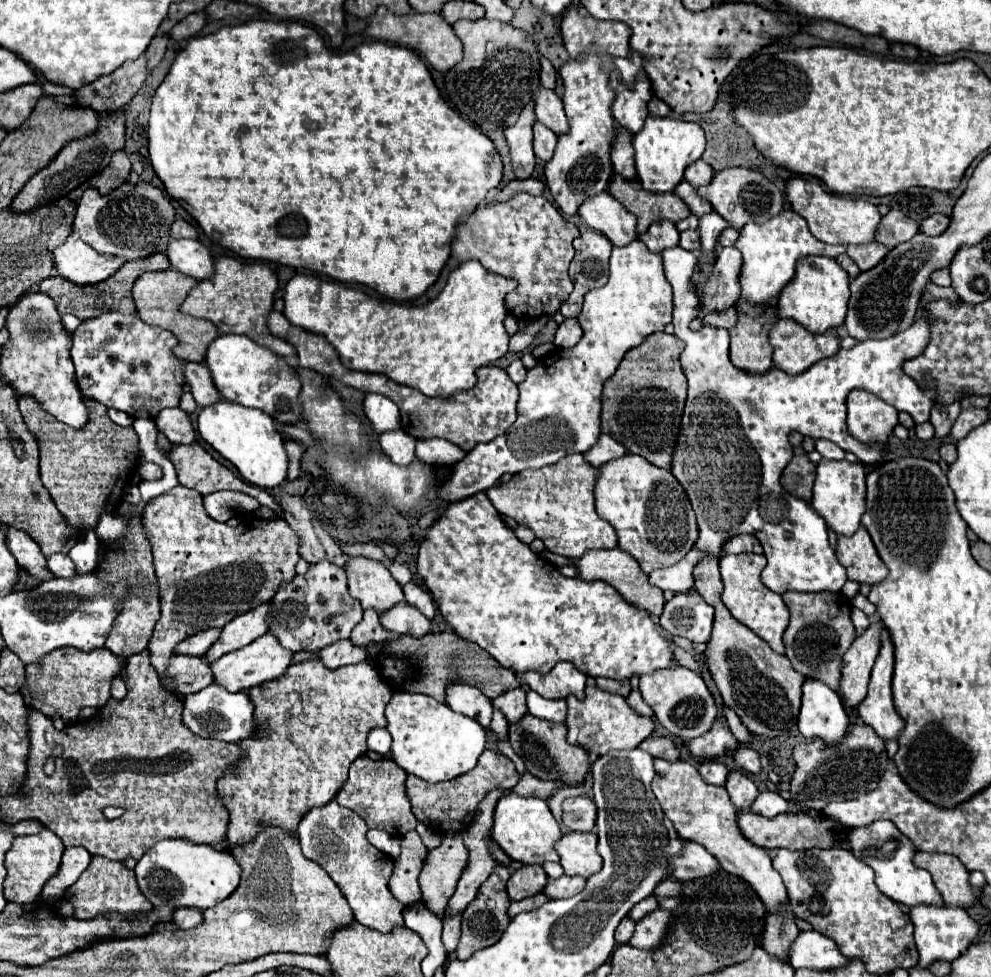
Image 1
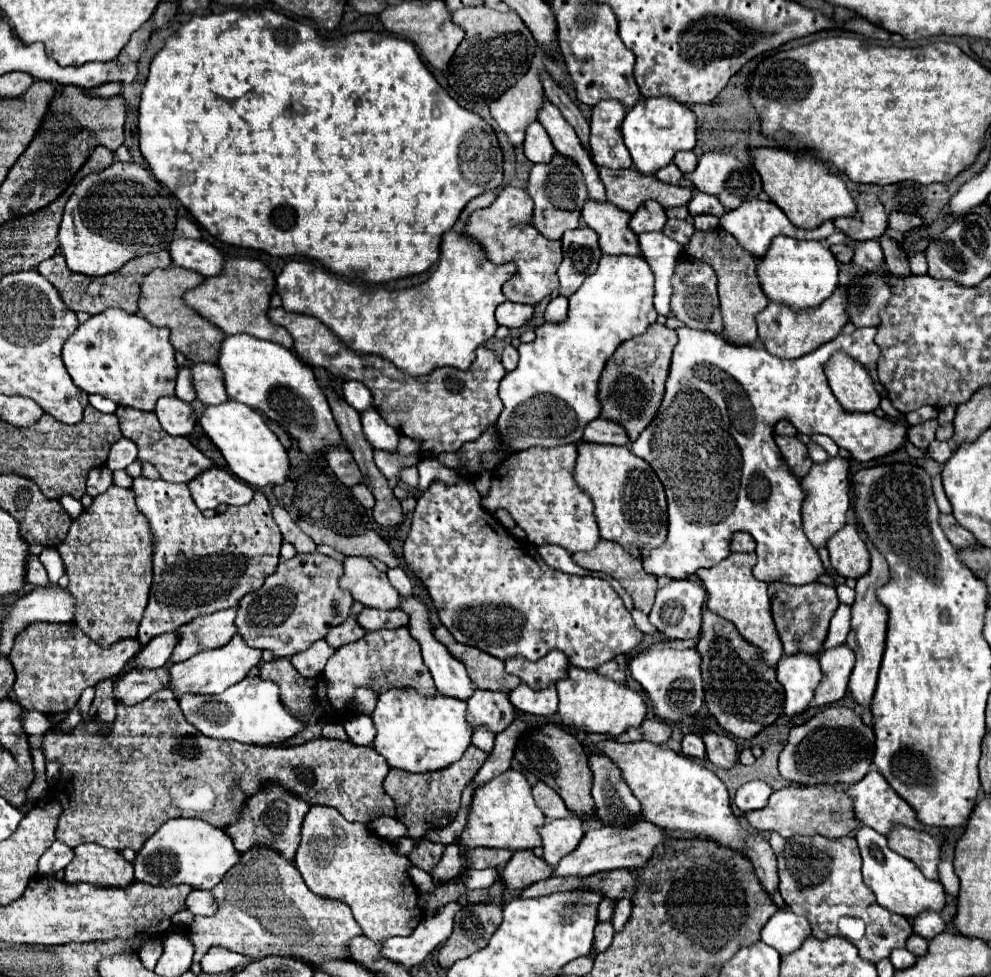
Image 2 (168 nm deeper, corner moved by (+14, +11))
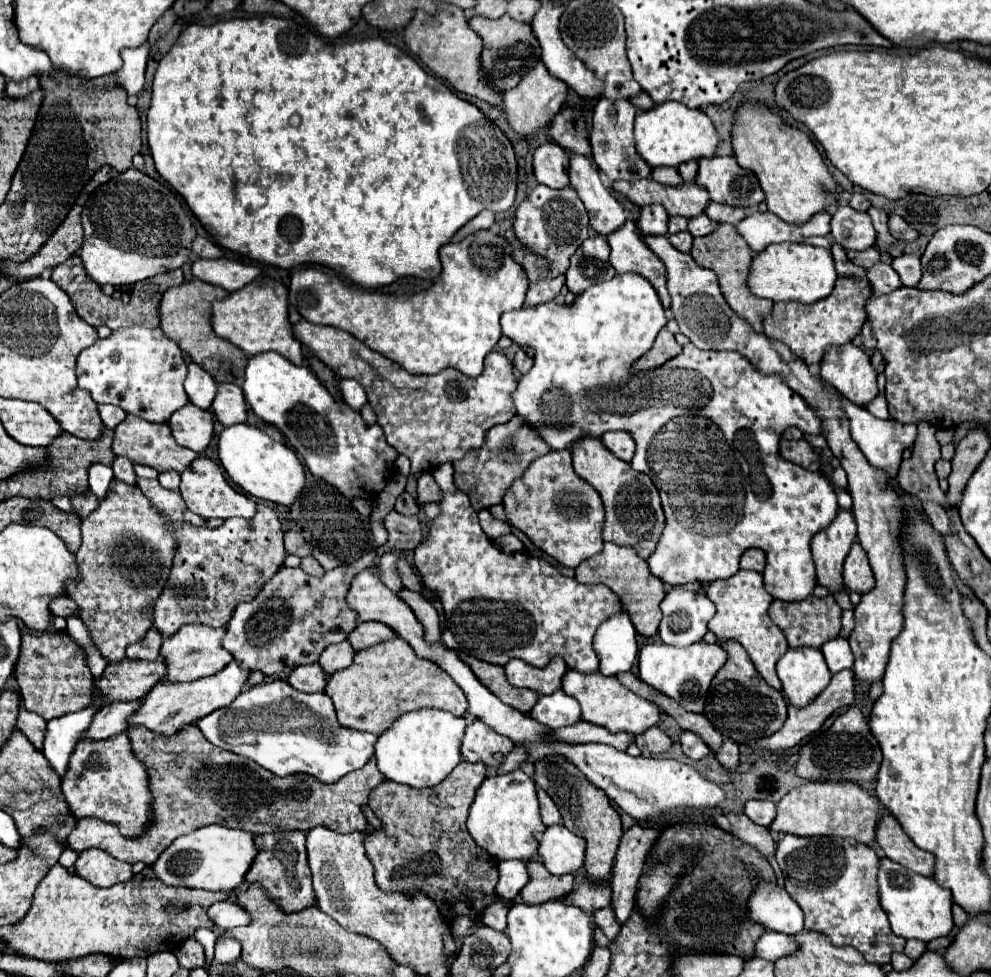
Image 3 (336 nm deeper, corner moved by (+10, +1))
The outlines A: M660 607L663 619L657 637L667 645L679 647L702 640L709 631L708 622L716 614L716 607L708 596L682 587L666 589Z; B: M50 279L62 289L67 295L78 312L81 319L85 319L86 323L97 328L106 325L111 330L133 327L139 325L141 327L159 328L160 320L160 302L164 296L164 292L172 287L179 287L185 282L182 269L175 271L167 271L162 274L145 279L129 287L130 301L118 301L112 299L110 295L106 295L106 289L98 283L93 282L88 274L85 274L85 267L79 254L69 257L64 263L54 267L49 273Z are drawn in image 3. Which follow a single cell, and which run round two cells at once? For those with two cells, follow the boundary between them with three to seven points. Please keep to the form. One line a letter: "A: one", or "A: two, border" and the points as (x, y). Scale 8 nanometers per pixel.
A: one
B: one

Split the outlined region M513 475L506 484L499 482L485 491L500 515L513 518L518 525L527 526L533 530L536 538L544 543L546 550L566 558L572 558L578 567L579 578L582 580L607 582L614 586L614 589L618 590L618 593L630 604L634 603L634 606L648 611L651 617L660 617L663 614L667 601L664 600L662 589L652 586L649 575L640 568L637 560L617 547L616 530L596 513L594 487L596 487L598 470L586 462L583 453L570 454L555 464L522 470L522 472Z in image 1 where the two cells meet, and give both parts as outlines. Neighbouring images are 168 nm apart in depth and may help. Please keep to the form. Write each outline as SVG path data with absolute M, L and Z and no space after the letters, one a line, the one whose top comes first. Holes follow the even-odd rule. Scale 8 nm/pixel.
M583 453L570 454L555 464L537 469L522 470L522 472L513 475L506 484L496 483L485 493L500 515L513 518L518 525L527 526L533 530L536 538L544 543L546 550L577 561L584 556L585 552L590 550L617 547L616 530L596 513L594 487L596 487L598 470L586 462Z
M620 548L599 549L585 552L582 558L575 561L578 567L579 578L586 581L602 581L614 586L618 593L628 600L630 604L643 608L651 614L651 617L660 617L663 614L665 603L662 589L652 586L649 575L646 574L635 558L631 558L627 552Z

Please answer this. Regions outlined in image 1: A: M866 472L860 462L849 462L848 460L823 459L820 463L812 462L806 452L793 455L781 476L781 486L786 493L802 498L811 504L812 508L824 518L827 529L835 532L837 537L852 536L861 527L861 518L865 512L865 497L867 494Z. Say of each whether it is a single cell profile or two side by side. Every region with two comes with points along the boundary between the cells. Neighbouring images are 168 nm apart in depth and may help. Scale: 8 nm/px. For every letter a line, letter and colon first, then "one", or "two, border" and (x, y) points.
A: two, border (817, 463), (813, 483), (809, 503)

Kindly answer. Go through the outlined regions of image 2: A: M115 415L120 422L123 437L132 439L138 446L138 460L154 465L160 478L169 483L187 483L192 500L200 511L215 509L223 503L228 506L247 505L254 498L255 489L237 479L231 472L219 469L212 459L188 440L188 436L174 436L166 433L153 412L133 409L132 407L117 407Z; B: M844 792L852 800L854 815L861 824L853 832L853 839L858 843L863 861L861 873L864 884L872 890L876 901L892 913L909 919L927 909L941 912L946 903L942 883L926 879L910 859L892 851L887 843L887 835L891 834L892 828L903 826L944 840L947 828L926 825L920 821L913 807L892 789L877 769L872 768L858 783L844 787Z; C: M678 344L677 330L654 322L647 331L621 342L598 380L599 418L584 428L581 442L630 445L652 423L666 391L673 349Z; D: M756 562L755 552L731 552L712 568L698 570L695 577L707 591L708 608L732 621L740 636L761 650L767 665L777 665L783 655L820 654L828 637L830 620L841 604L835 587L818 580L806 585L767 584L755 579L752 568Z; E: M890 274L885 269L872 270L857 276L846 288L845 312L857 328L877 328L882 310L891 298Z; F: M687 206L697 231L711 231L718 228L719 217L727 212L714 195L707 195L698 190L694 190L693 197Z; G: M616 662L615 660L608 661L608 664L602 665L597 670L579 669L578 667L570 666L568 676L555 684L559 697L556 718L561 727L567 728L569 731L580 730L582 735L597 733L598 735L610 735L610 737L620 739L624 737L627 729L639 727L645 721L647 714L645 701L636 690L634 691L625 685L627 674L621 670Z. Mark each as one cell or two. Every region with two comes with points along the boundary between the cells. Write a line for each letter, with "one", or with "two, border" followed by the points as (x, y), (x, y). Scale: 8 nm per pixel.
A: two, border (216, 468), (210, 467), (206, 471), (200, 472), (187, 484)
B: two, border (861, 824), (865, 823), (886, 836)
C: two, border (599, 418), (617, 422), (625, 431), (630, 442)
D: two, border (768, 584), (766, 591), (770, 602), (770, 612), (782, 645), (783, 654)
E: one
F: two, border (719, 216), (697, 214), (692, 217)
G: two, border (595, 672), (610, 679), (624, 684)

